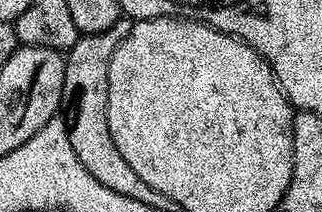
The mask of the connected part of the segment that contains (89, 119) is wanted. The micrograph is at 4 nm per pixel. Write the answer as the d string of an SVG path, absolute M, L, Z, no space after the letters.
M123 16L107 32L86 34L78 37L77 42L64 55L65 75L63 76L63 92L61 104L65 126L69 129L71 148L75 148L75 156L79 156L79 164L109 188L111 192L121 190L121 160L117 158L119 149L113 150L115 145L108 128L108 65L111 63L112 53L124 38L131 32L134 23Z

